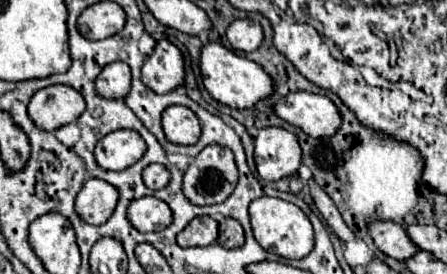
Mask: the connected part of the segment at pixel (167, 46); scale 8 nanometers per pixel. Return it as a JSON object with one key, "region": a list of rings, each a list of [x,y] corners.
{"region":[[[167,39],[157,41],[155,51],[145,59],[141,67],[141,81],[155,93],[163,95],[183,85],[185,69],[181,51]]]}

